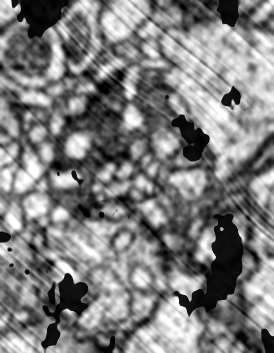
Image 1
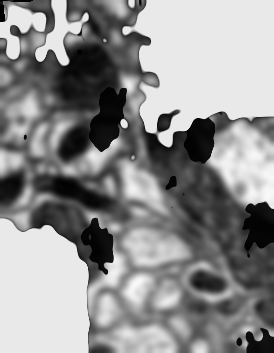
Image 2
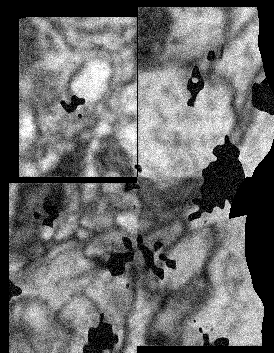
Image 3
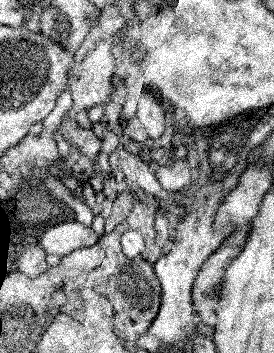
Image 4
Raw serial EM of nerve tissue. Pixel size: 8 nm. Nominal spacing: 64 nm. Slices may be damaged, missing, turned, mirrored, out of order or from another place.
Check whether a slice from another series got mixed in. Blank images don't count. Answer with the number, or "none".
2

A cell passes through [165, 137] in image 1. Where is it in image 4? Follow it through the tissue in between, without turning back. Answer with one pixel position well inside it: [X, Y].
[150, 111]

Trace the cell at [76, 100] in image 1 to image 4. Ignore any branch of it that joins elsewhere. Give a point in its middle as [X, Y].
[91, 85]

